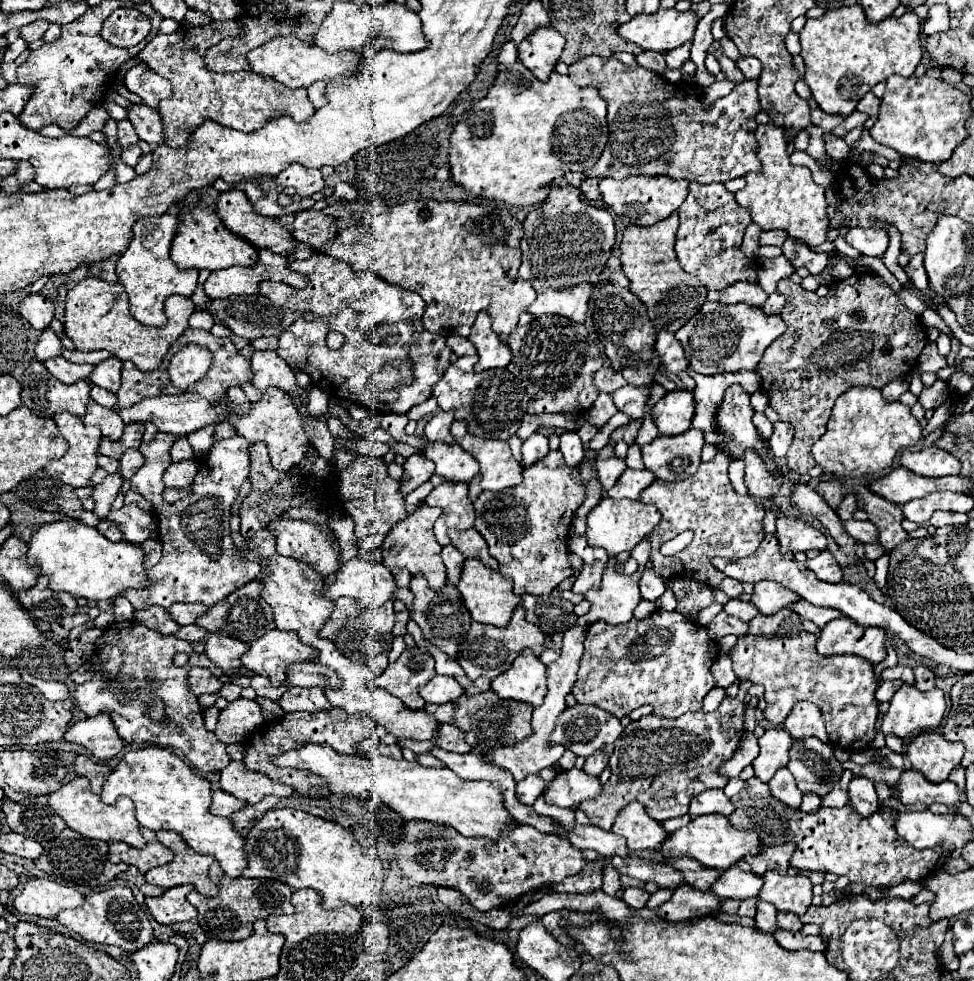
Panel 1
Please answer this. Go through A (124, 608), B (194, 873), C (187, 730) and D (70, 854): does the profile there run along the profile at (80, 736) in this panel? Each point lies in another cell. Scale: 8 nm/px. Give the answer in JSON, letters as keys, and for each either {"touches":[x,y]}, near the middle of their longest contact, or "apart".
{"A":"apart","B":"apart","C":{"touches":[111,722]},"D":"apart"}

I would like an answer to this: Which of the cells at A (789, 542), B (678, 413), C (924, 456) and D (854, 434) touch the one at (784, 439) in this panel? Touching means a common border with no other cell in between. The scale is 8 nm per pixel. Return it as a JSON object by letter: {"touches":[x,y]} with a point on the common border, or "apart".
{"A":"apart","B":"apart","C":"apart","D":"apart"}

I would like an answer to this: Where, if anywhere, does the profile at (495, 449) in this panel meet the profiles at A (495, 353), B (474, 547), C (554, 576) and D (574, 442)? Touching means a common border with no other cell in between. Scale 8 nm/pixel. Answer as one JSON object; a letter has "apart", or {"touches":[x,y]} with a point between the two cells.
{"A":"apart","B":"apart","C":{"touches":[507,487]},"D":"apart"}

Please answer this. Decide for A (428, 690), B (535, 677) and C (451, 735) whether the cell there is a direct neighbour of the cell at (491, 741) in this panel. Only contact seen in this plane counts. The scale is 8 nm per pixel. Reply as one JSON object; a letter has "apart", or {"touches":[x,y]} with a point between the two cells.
{"A":{"touches":[446,702]},"B":{"touches":[510,700]},"C":{"touches":[462,733]}}

